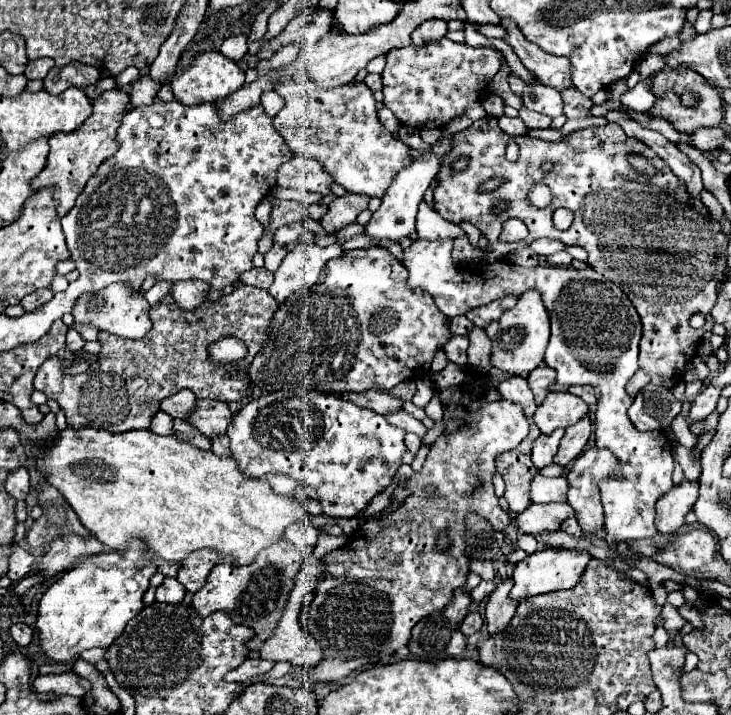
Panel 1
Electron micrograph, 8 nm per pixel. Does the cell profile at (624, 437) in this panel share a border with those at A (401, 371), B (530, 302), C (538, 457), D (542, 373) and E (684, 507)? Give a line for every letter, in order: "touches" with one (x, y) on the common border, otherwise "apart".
A: touches (422, 290)
B: touches (547, 315)
C: apart
D: touches (551, 368)
E: touches (656, 505)

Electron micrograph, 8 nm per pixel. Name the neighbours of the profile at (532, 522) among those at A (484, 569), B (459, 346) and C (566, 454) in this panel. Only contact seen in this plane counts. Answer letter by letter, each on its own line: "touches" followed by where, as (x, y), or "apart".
A: apart
B: apart
C: apart

